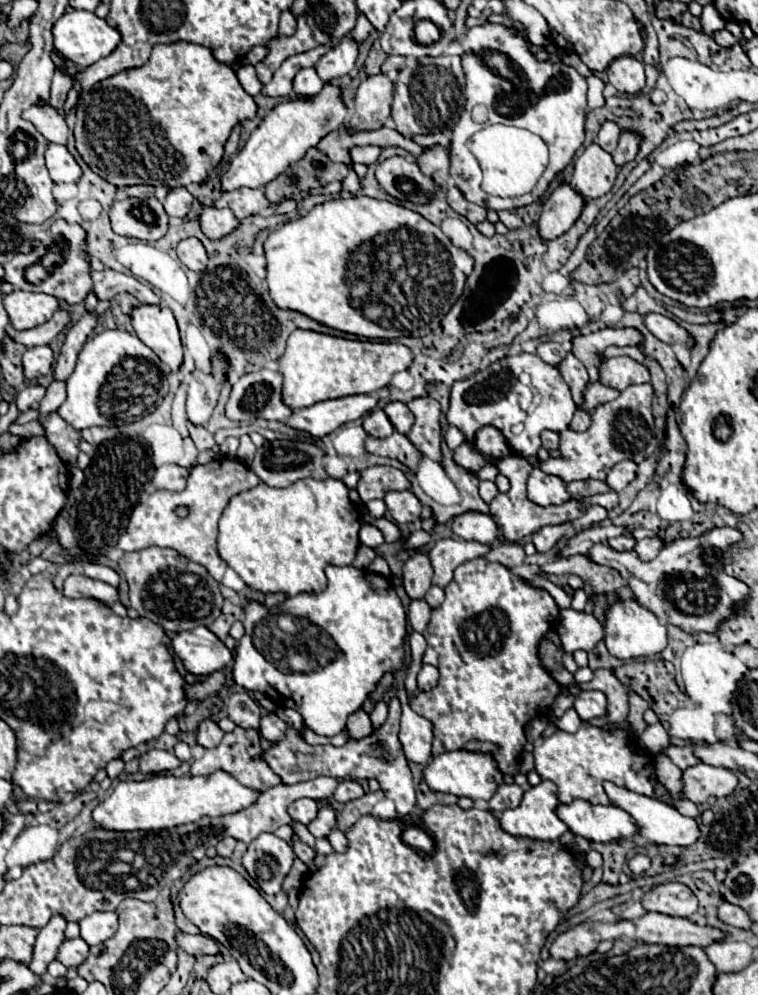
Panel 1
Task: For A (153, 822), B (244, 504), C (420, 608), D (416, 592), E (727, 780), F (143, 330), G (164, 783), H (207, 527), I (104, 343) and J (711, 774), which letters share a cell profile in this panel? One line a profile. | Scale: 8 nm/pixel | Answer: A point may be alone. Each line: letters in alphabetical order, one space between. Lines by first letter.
A G
B
C
D
E J
F
H
I

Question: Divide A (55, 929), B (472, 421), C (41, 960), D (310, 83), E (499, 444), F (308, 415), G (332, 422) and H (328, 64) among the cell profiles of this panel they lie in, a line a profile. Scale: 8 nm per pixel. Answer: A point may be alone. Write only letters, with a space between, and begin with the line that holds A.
A C
B
D
E
F G
H

